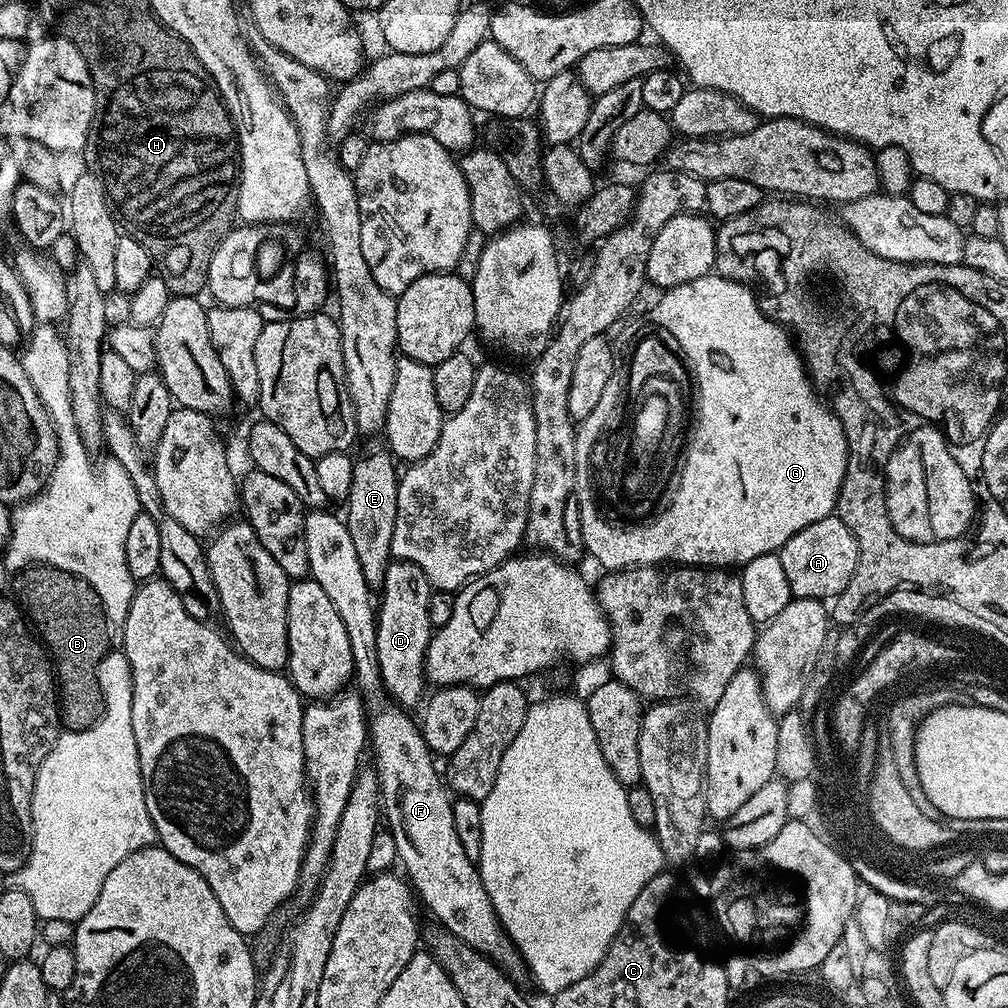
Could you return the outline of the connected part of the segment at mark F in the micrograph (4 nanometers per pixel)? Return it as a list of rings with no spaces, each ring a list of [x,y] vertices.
[[[391,699],[376,700],[370,704],[370,719],[367,721],[370,737],[370,752],[376,755],[376,776],[382,801],[382,816],[388,824],[397,848],[399,863],[404,863],[408,871],[407,879],[411,887],[424,899],[424,904],[437,916],[439,927],[453,932],[462,942],[469,944],[490,960],[495,960],[504,970],[511,964],[520,964],[522,957],[517,951],[511,937],[501,924],[494,906],[490,902],[490,894],[486,894],[486,886],[480,877],[477,861],[466,858],[466,850],[462,850],[462,842],[458,842],[458,830],[454,830],[454,814],[452,813],[453,797],[446,787],[445,781],[436,773],[437,761],[434,754],[426,746],[424,735],[420,733],[419,723],[412,720],[411,711],[405,710],[399,703]]]

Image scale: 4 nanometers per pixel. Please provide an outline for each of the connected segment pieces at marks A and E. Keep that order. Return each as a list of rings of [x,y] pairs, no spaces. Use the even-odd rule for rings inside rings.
[[[833,514],[798,530],[783,544],[778,553],[793,597],[798,600],[831,601],[854,578],[860,547],[854,534]]]
[[[388,454],[370,459],[366,466],[362,462],[357,463],[354,482],[350,486],[350,494],[346,501],[348,507],[346,523],[350,530],[350,539],[354,541],[358,562],[362,562],[362,578],[366,578],[366,586],[371,590],[383,589],[386,570],[393,559],[392,539],[394,522],[398,514],[400,485],[395,466],[397,467],[393,457]]]

